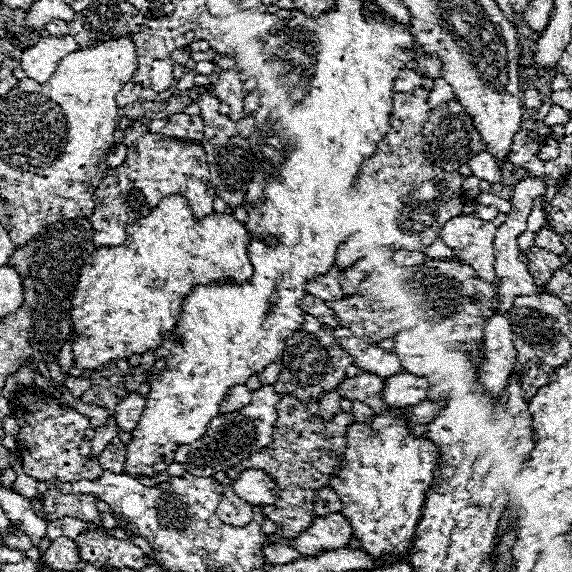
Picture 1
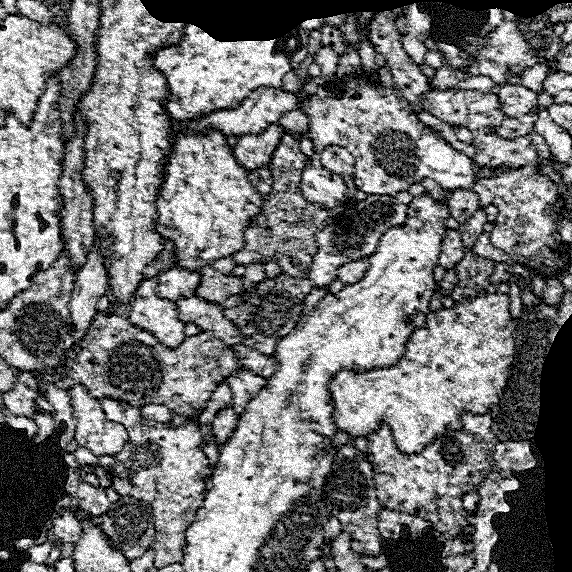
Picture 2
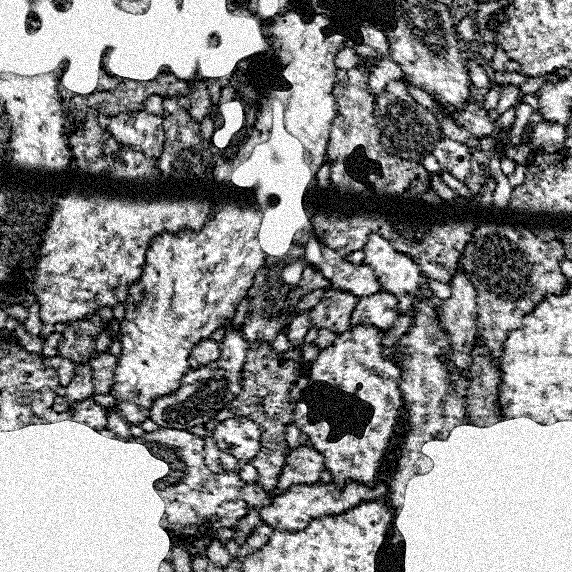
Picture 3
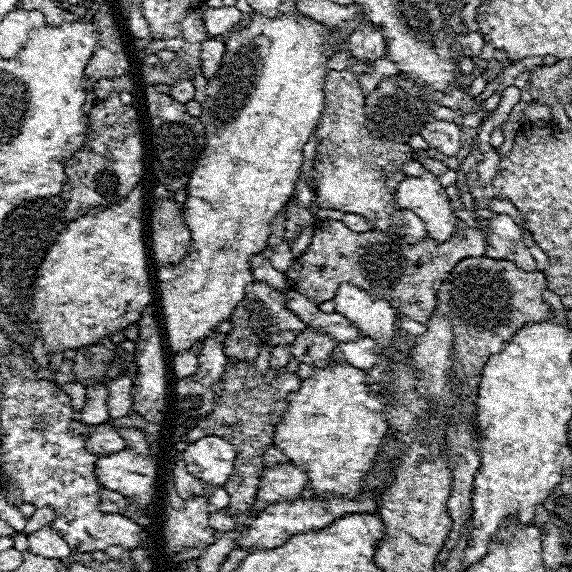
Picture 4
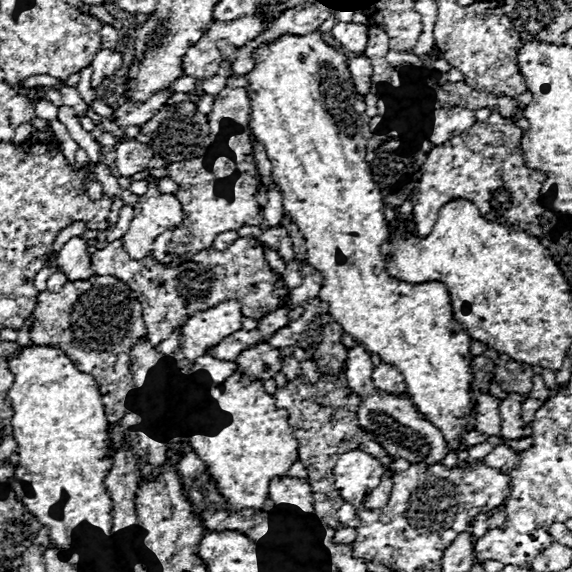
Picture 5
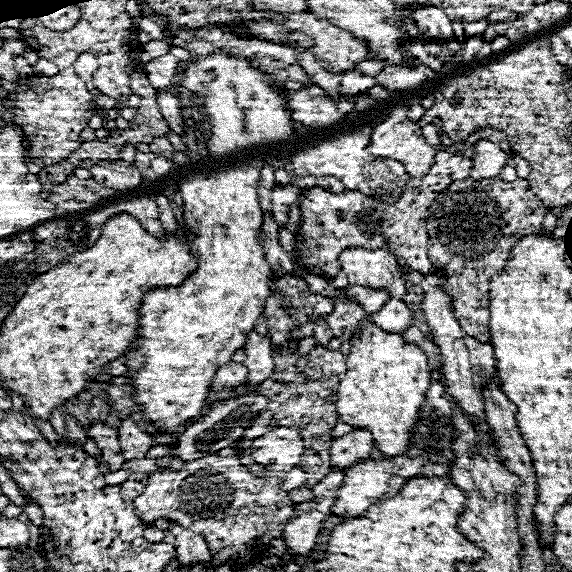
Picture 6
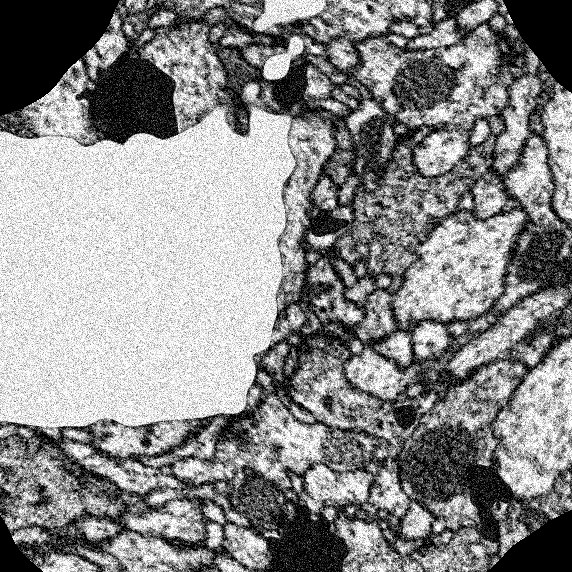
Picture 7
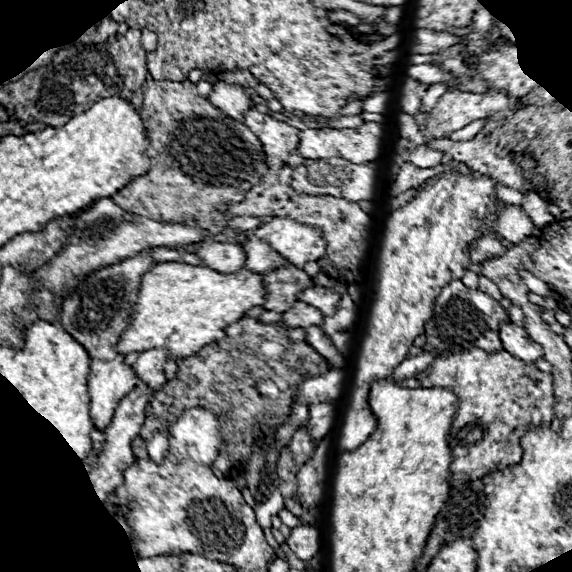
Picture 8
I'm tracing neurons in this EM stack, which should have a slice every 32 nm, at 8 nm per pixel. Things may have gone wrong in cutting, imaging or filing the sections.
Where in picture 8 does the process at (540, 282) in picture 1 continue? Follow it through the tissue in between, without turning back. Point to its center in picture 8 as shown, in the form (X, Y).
(229, 100)

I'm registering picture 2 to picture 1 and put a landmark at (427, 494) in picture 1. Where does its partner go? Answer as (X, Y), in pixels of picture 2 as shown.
(162, 184)

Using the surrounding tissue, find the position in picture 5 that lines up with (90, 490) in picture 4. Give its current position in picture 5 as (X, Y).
(515, 505)

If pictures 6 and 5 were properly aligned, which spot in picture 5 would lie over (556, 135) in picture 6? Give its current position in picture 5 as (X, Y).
(3, 254)

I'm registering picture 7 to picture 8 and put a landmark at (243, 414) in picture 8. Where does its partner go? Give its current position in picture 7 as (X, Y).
(394, 182)

